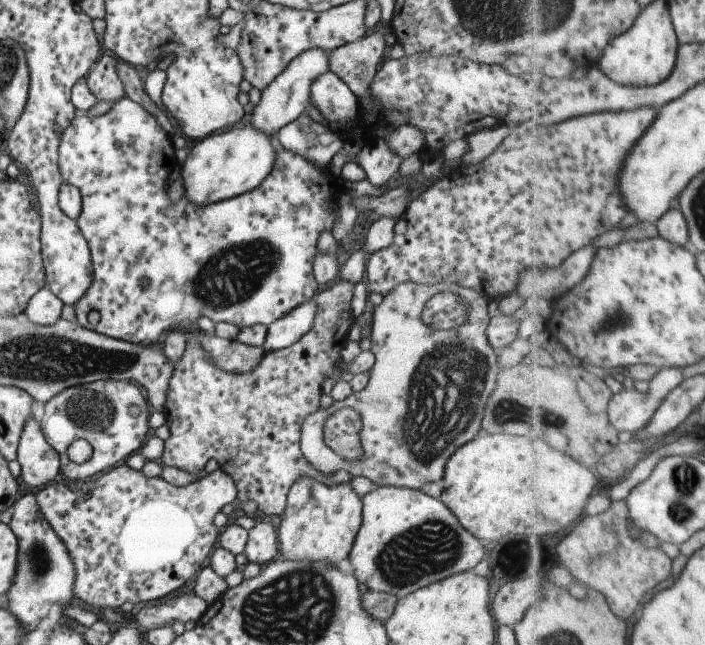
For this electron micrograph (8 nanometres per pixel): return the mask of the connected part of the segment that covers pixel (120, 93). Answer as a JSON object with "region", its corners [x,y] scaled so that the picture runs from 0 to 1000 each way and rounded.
{"region":[[[146,79],[133,102],[126,109],[121,126],[125,140],[136,149],[136,155],[165,158],[179,150],[176,130],[165,109],[167,93],[155,81]]]}

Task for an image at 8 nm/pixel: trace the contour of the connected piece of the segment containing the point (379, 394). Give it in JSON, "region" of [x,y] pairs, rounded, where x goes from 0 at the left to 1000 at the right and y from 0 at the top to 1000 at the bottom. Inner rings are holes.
{"region":[[[570,437],[543,460],[540,471],[530,474],[528,487],[523,544],[530,549],[530,567],[523,574],[519,602],[501,608],[491,620],[474,622],[465,633],[454,629],[434,645],[427,660],[426,698],[460,740],[484,729],[496,735],[498,743],[502,738],[522,741],[530,753],[596,760],[604,747],[630,741],[638,707],[681,667],[684,629],[689,629],[689,614],[698,608],[706,580],[706,546],[691,526],[696,495],[694,465],[672,447],[641,437],[613,443]],[[624,453],[644,453],[664,471],[661,502],[647,512],[623,513],[601,502],[600,478]],[[487,633],[502,633],[513,648],[516,710],[505,716],[482,710],[460,682],[460,653]]]}

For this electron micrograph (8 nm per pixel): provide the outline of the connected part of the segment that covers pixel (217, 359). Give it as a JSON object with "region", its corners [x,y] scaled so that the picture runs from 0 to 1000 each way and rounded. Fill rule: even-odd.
{"region":[[[288,515],[281,524],[295,555],[315,574],[332,580],[362,574],[377,547],[372,538],[352,536],[338,526],[309,524]]]}

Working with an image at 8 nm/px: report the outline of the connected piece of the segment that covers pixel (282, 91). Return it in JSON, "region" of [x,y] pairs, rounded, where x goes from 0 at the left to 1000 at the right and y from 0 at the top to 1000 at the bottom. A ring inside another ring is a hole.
{"region":[[[434,78],[426,87],[417,90],[414,96],[399,112],[394,119],[374,140],[370,141],[370,153],[356,181],[356,192],[374,205],[377,211],[390,211],[390,208],[403,198],[407,192],[417,189],[428,174],[433,174],[441,163],[440,149],[443,149],[443,127],[451,124],[457,115],[468,110],[468,84],[464,78]]]}

